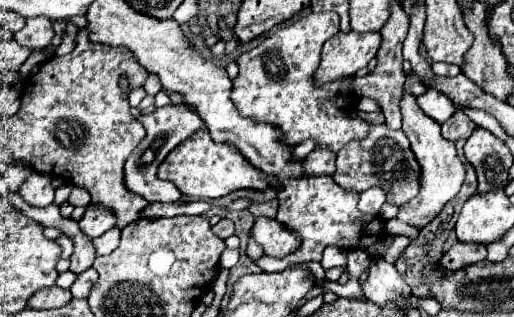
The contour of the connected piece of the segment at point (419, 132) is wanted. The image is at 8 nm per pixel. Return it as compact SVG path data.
M403 91L403 97L401 97L401 103L399 103L399 109L401 109L401 115L403 115L403 133L407 135L409 143L411 143L411 149L421 165L421 191L419 195L411 201L411 203L405 203L403 207L399 207L399 213L397 213L397 219L401 219L403 223L409 223L413 227L425 227L435 215L439 215L439 211L443 209L443 205L453 199L457 195L457 191L461 189L463 185L463 179L465 179L465 167L463 163L459 161L457 157L457 151L455 151L455 143L447 141L441 137L441 125L431 121L417 105L417 97Z

